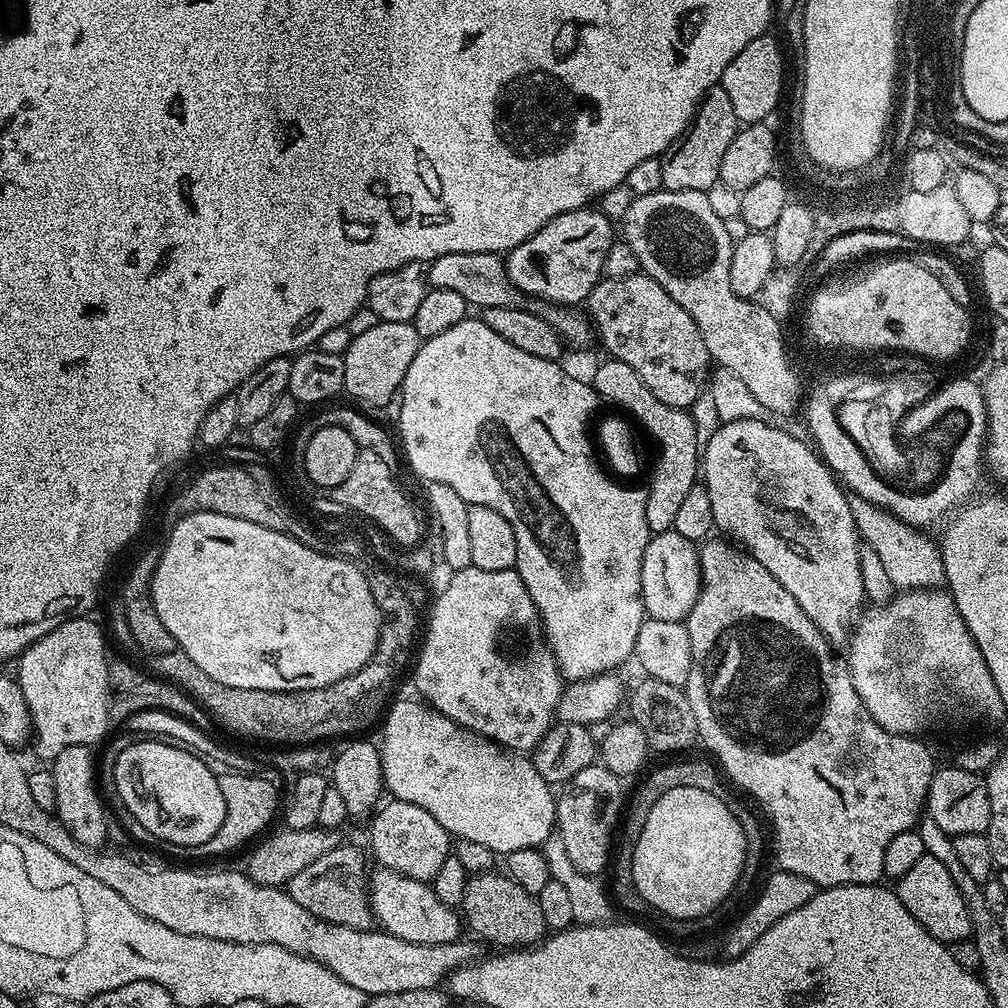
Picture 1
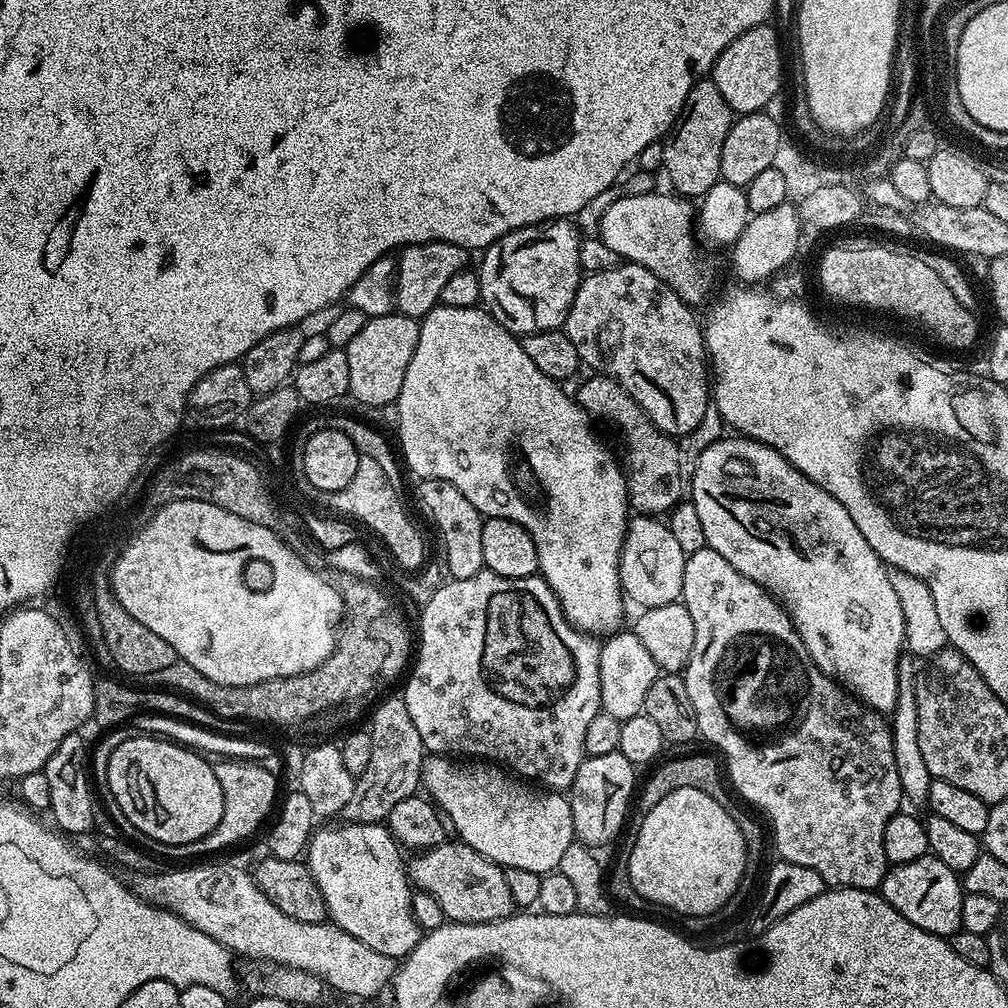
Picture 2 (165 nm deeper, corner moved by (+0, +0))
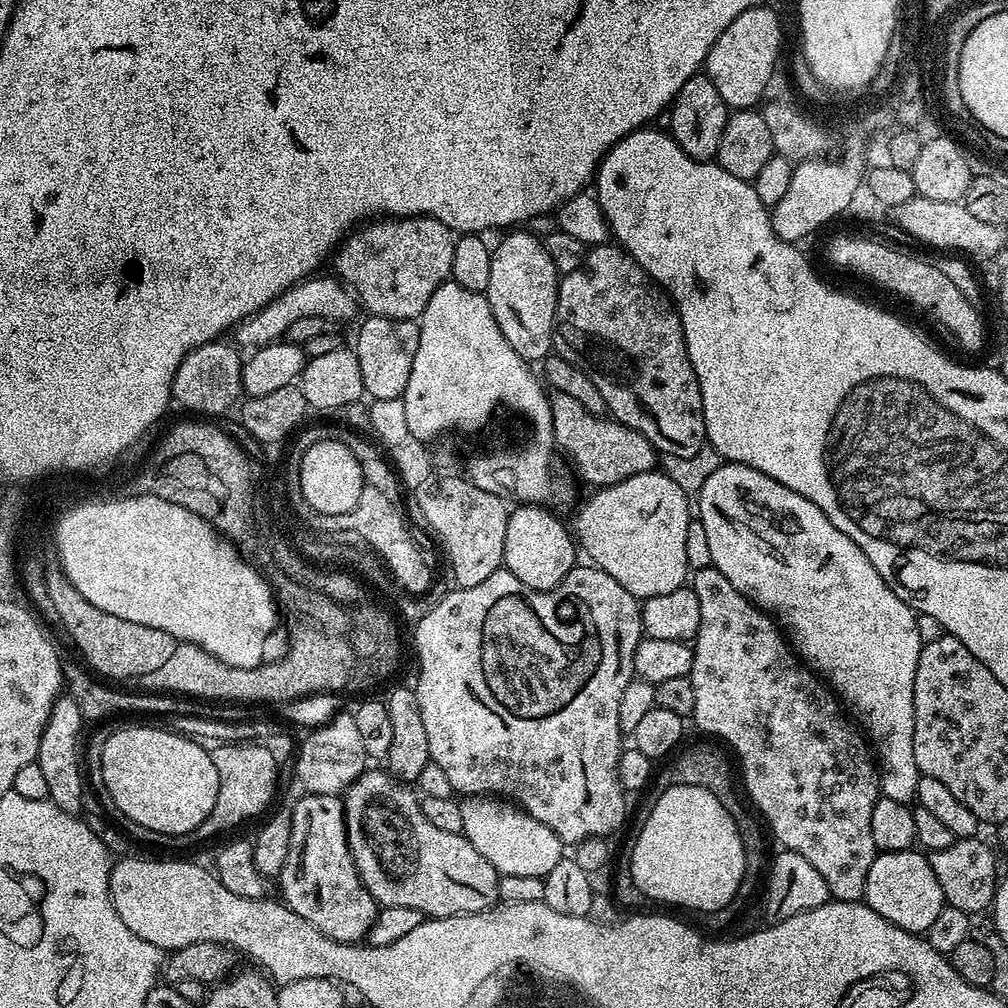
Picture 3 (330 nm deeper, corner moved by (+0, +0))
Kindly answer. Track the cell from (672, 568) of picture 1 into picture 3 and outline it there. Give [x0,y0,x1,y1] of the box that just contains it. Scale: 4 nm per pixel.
[574,470,690,601]

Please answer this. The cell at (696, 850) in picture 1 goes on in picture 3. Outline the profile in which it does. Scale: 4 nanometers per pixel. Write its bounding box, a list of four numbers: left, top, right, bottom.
[630,784,744,914]

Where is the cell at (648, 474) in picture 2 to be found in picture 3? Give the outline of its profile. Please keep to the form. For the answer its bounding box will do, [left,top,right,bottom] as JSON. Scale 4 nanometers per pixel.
[552,393,658,486]

